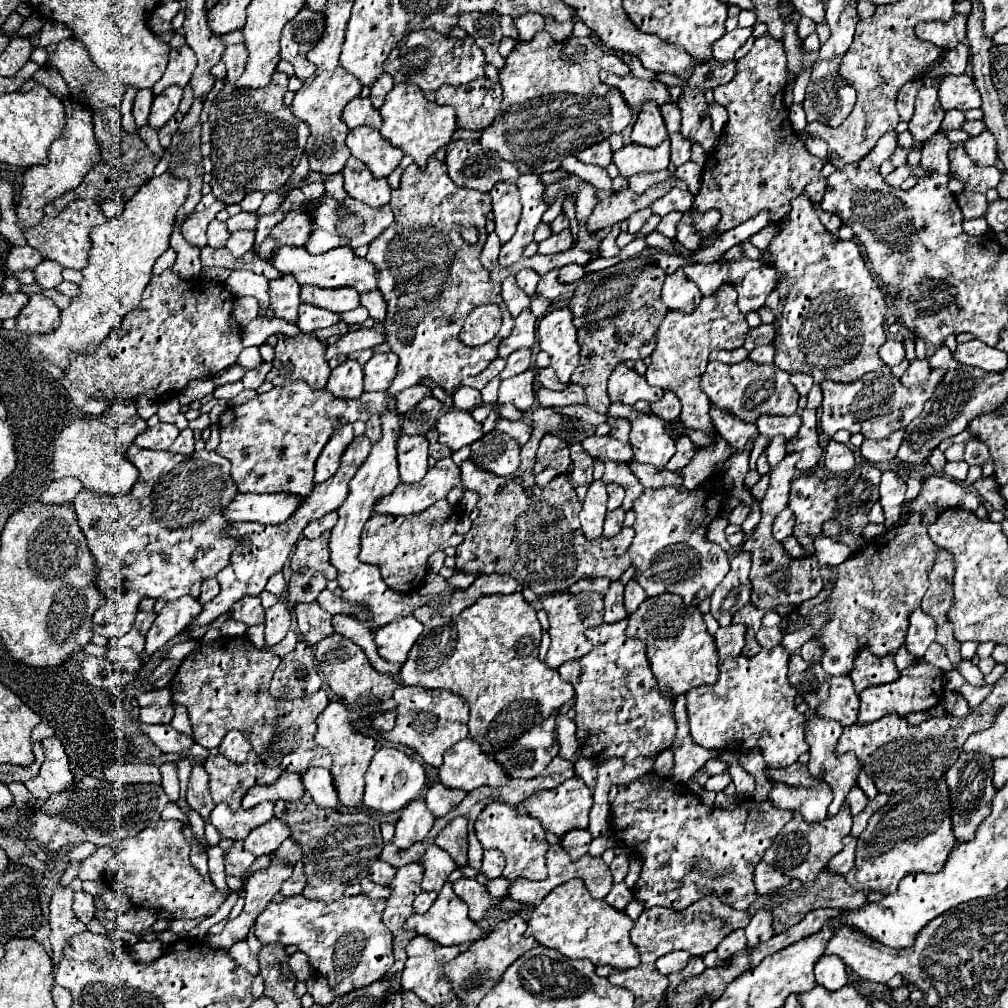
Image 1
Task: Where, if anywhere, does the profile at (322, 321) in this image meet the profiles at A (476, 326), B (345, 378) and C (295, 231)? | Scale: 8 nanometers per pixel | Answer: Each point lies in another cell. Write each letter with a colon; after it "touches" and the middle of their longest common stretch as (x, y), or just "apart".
A: apart
B: apart
C: apart

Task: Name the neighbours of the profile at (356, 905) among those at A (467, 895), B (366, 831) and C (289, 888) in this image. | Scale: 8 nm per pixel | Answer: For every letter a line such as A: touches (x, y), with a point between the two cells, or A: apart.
A: apart
B: touches (321, 900)
C: touches (293, 896)

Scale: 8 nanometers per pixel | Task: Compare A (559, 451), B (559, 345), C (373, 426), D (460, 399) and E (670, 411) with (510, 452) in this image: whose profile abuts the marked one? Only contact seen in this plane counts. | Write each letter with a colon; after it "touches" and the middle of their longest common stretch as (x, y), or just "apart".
A: apart
B: apart
C: apart
D: apart
E: apart

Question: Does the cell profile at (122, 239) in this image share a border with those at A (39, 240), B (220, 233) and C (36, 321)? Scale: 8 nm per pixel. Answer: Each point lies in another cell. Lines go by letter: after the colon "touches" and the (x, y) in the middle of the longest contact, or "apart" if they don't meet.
A: touches (91, 242)
B: apart
C: touches (48, 332)

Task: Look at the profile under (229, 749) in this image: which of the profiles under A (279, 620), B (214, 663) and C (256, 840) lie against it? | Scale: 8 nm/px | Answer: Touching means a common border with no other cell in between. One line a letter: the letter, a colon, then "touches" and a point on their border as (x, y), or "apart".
A: apart
B: touches (241, 732)
C: apart

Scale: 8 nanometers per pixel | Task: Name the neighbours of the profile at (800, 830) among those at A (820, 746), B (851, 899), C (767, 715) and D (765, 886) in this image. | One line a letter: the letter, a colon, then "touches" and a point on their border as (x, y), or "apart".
A: touches (837, 813)
B: touches (808, 880)
C: apart
D: touches (777, 868)

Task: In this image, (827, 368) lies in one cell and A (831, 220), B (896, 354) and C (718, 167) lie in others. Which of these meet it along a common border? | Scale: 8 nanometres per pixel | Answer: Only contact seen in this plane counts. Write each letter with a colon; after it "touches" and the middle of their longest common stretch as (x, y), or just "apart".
A: touches (823, 225)
B: touches (879, 355)
C: touches (790, 206)

